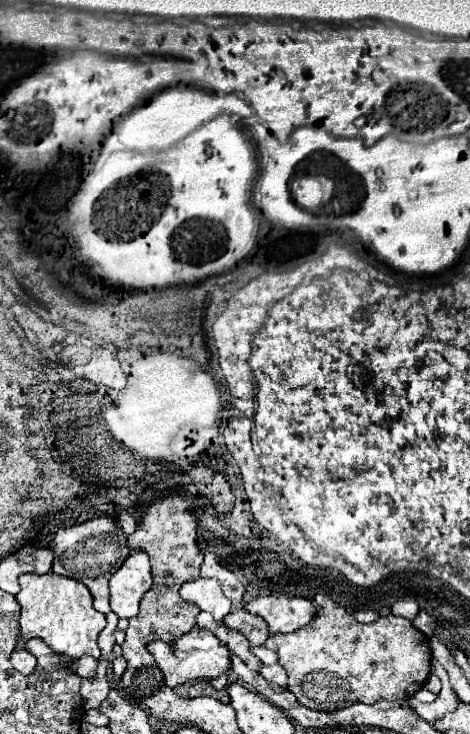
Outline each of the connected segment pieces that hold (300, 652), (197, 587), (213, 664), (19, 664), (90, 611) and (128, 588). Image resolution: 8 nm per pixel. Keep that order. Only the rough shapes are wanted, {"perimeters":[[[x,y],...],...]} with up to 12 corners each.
{"perimeters":[[[329,595],[271,635],[301,705],[403,703],[431,671],[427,637],[361,625]],[[217,579],[189,581],[179,593],[217,623],[231,611]],[[193,627],[147,647],[169,687],[231,673],[227,647]],[[21,647],[11,655],[11,663],[23,675],[35,669],[35,657],[27,657]],[[55,573],[19,577],[21,639],[99,659],[105,615]],[[131,551],[109,581],[111,611],[131,619],[151,587],[145,551]]]}

